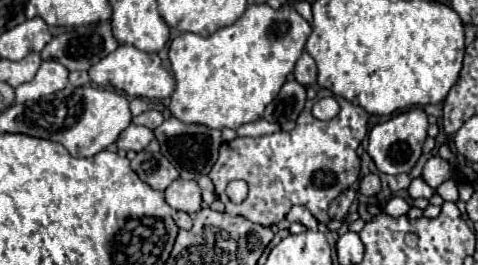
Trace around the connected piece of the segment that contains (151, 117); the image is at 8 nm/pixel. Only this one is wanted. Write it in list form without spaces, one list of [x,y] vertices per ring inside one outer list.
[[[148,110],[148,112],[142,112],[140,116],[136,116],[132,122],[134,124],[142,124],[142,126],[154,130],[154,128],[158,128],[164,122],[164,116],[158,110]]]

